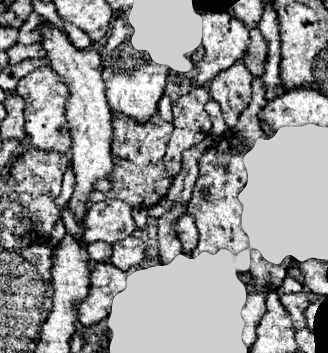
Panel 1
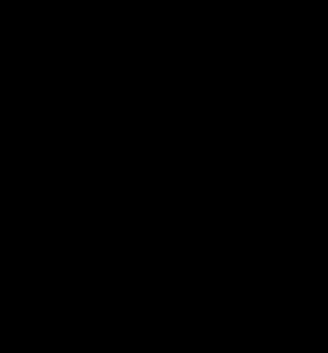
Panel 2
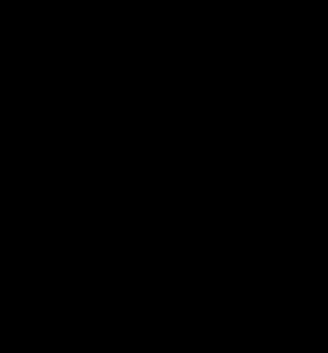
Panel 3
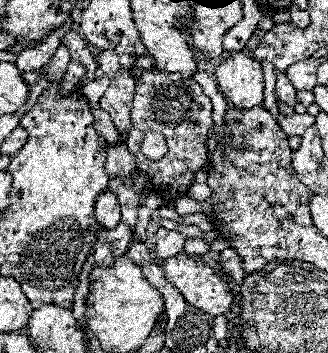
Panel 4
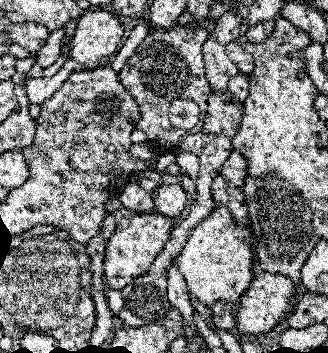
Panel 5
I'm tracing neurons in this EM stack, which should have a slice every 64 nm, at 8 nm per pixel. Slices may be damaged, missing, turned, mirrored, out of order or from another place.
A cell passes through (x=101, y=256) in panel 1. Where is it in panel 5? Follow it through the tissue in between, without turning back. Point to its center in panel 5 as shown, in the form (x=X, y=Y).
(x=133, y=198)

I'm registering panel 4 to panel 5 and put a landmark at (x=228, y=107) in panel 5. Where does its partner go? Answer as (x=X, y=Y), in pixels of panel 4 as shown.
(x=109, y=137)

